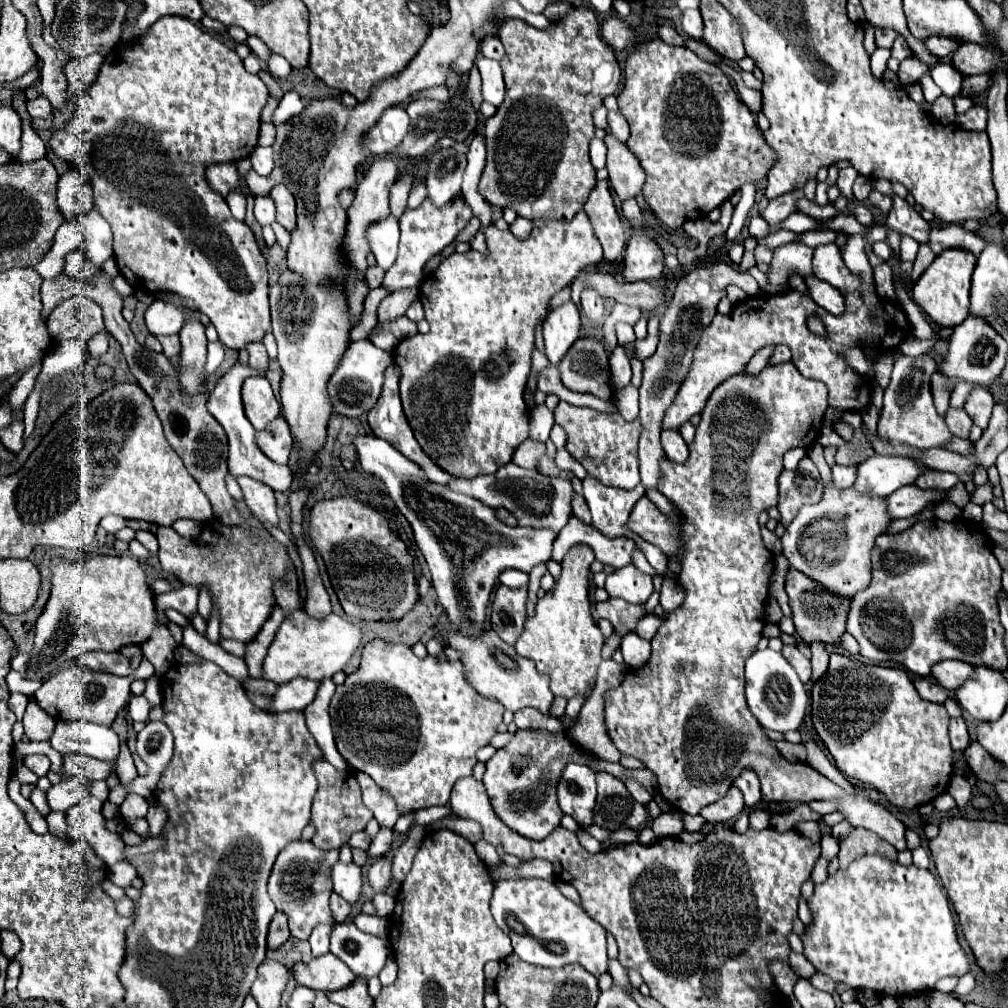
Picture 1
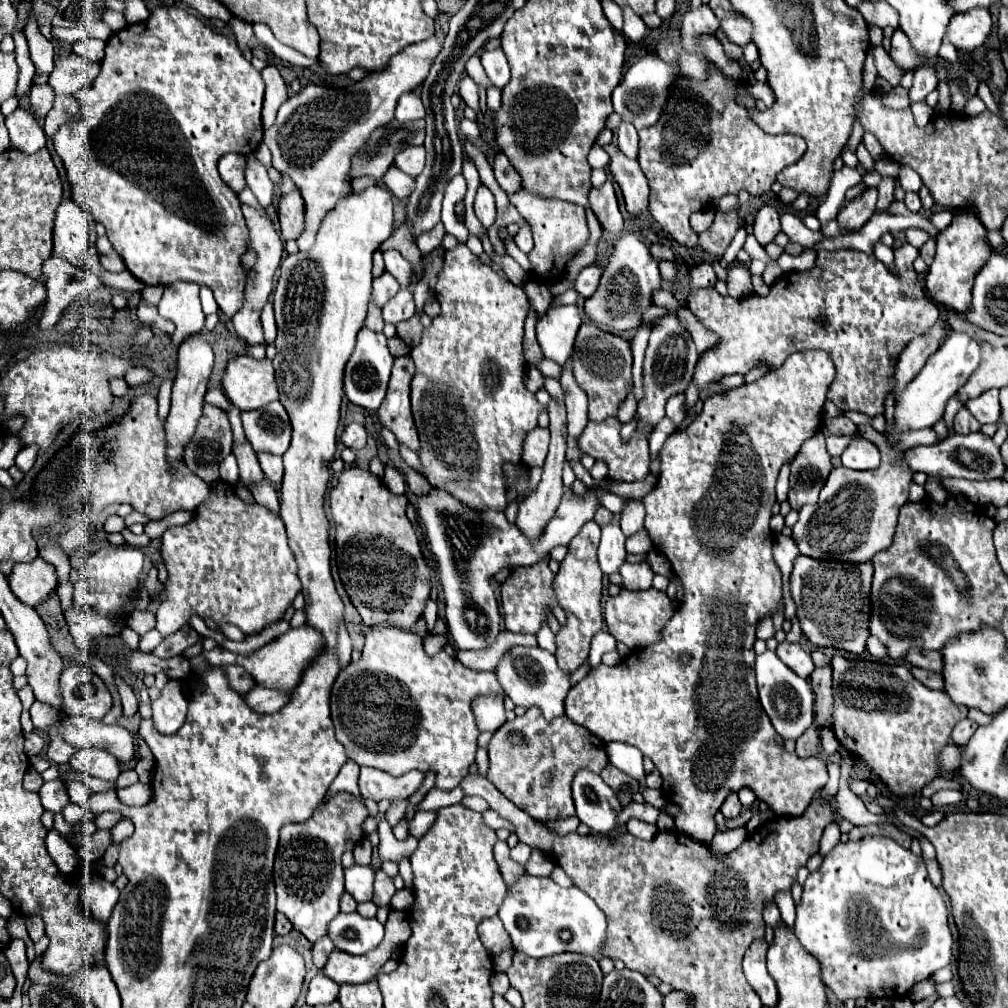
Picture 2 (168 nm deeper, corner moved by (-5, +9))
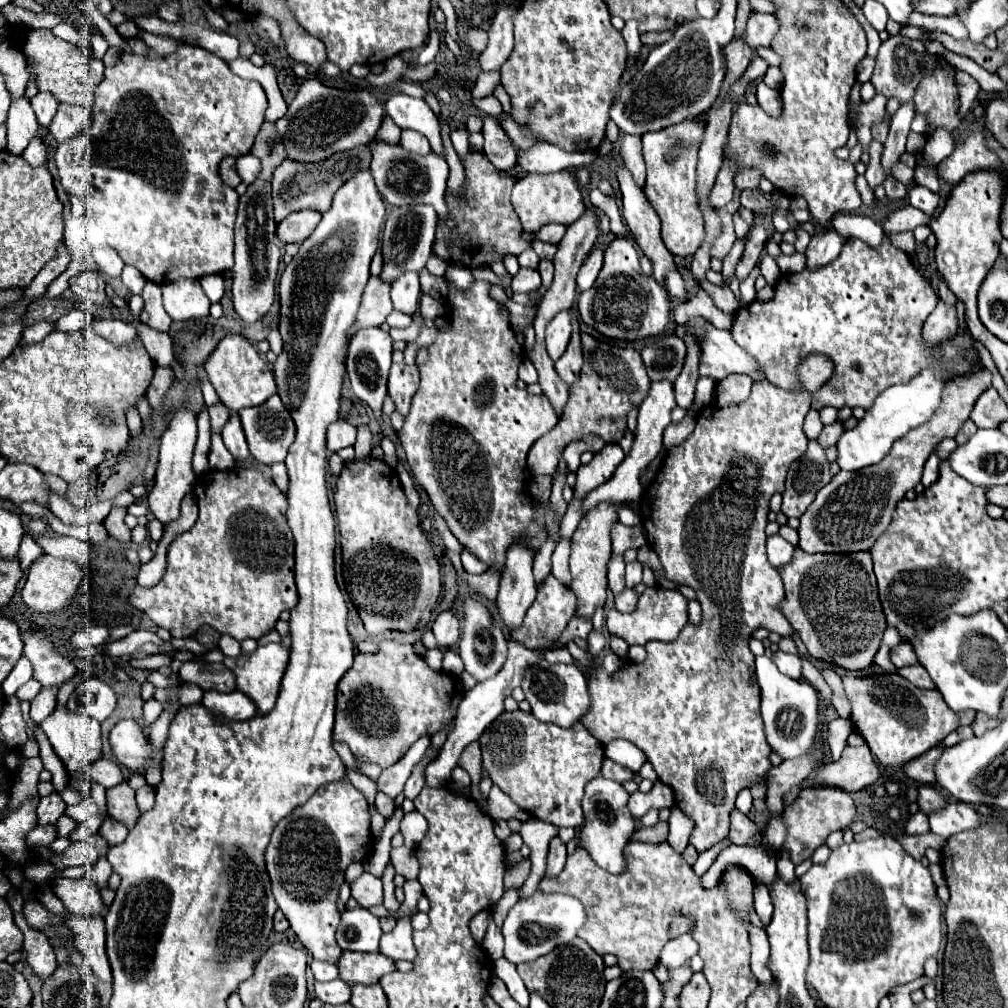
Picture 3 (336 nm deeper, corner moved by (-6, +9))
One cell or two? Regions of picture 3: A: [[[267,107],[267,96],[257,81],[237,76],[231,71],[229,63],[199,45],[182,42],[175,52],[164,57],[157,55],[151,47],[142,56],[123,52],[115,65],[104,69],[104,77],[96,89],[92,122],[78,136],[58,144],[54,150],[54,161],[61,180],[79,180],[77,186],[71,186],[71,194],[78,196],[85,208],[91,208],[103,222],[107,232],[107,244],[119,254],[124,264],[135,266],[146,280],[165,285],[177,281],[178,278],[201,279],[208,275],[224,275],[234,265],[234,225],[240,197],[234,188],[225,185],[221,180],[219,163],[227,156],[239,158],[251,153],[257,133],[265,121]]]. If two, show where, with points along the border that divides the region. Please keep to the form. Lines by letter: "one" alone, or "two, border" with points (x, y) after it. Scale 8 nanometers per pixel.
A: one

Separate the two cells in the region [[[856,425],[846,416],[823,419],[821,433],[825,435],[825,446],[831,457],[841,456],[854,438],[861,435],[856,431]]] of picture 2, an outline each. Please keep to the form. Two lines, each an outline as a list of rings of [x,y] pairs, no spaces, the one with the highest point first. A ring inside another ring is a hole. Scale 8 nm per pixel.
[[[837,416],[835,418],[823,419],[821,425],[821,433],[825,436],[829,435],[853,435],[856,436],[856,425],[846,416]]]
[[[859,433],[856,436],[853,435],[829,435],[825,436],[825,446],[831,457],[841,456],[844,450],[848,448],[849,443],[853,442],[854,438],[859,439],[861,435]]]

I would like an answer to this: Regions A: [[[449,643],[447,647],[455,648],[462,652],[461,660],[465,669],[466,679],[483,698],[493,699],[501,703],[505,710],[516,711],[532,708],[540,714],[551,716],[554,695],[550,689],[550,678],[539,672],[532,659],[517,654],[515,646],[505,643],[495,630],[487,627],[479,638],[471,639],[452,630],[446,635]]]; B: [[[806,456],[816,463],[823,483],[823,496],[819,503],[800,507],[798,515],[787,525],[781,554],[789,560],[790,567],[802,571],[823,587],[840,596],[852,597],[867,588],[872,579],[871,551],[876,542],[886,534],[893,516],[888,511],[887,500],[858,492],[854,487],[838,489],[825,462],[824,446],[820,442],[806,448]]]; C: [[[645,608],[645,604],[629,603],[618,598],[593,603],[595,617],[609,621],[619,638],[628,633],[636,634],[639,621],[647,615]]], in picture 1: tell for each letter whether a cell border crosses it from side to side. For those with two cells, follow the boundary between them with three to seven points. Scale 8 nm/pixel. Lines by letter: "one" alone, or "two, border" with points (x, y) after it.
A: one
B: one
C: one

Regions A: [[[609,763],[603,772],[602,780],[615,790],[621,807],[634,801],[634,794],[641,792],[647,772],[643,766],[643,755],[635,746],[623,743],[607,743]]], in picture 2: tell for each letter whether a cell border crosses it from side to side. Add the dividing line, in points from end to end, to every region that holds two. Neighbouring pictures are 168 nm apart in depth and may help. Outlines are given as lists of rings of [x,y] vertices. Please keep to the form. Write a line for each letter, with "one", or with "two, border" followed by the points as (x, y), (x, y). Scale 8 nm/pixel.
A: two, border (609, 763), (615, 765), (642, 784)

